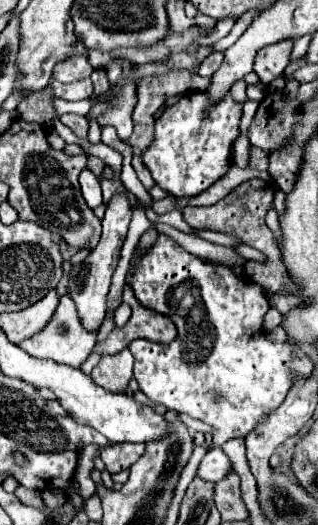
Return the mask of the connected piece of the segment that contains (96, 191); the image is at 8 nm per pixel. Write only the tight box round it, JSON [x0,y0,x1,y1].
[79,169,103,209]

